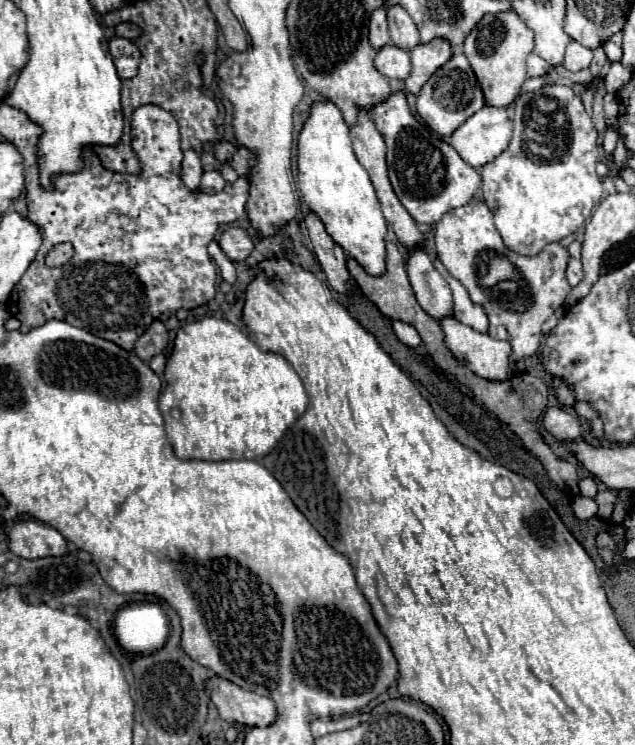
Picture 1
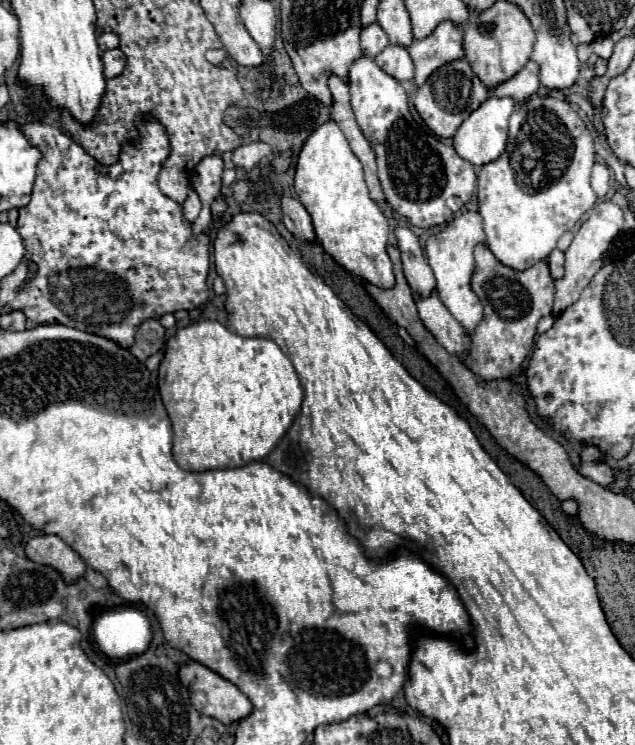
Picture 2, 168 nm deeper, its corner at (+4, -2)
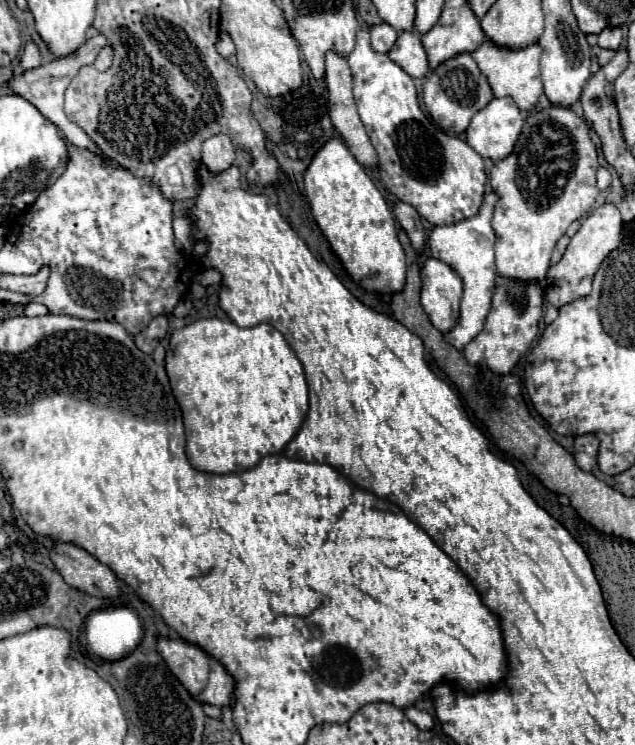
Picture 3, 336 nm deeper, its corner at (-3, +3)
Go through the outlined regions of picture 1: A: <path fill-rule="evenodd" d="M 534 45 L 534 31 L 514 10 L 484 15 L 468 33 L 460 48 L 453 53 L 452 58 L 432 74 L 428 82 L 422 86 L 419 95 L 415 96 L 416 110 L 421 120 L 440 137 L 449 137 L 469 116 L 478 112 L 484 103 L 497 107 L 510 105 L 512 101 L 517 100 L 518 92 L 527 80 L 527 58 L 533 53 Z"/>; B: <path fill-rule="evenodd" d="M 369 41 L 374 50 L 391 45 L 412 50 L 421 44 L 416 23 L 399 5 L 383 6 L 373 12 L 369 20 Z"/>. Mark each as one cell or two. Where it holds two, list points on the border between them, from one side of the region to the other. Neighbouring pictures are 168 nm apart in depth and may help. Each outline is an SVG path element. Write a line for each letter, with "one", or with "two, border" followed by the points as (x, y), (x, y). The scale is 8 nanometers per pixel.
A: two, border (459, 48), (467, 59), (482, 90), (485, 103)
B: two, border (386, 6), (386, 22), (392, 43)

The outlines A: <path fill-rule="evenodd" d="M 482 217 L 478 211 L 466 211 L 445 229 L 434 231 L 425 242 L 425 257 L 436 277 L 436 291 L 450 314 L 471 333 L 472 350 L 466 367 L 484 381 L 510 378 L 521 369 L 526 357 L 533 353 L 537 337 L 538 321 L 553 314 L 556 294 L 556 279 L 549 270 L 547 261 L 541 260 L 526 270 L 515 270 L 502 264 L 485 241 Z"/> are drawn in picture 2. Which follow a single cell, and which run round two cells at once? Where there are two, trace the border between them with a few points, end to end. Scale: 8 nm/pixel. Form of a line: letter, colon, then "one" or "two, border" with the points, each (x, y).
A: two, border (484, 241), (472, 250), (474, 267), (470, 287), (481, 303), (482, 316), (470, 332)

